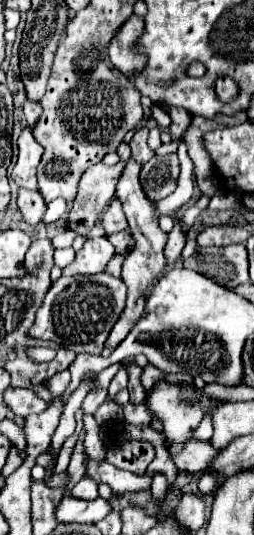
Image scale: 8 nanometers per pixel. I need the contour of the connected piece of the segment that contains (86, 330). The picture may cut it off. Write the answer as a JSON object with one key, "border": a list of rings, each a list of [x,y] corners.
{"border":[[[100,273],[90,277],[90,281],[76,281],[76,277],[62,275],[46,293],[46,299],[36,313],[36,321],[30,327],[28,335],[42,341],[54,341],[66,349],[72,349],[74,353],[100,355],[110,329],[124,309],[124,299],[126,285],[122,279],[116,279],[112,275]]]}

